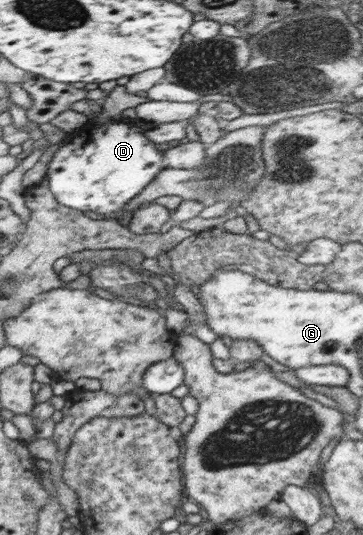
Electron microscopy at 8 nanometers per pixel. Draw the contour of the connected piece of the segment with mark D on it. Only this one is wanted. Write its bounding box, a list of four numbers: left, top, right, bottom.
[46,120,166,219]

